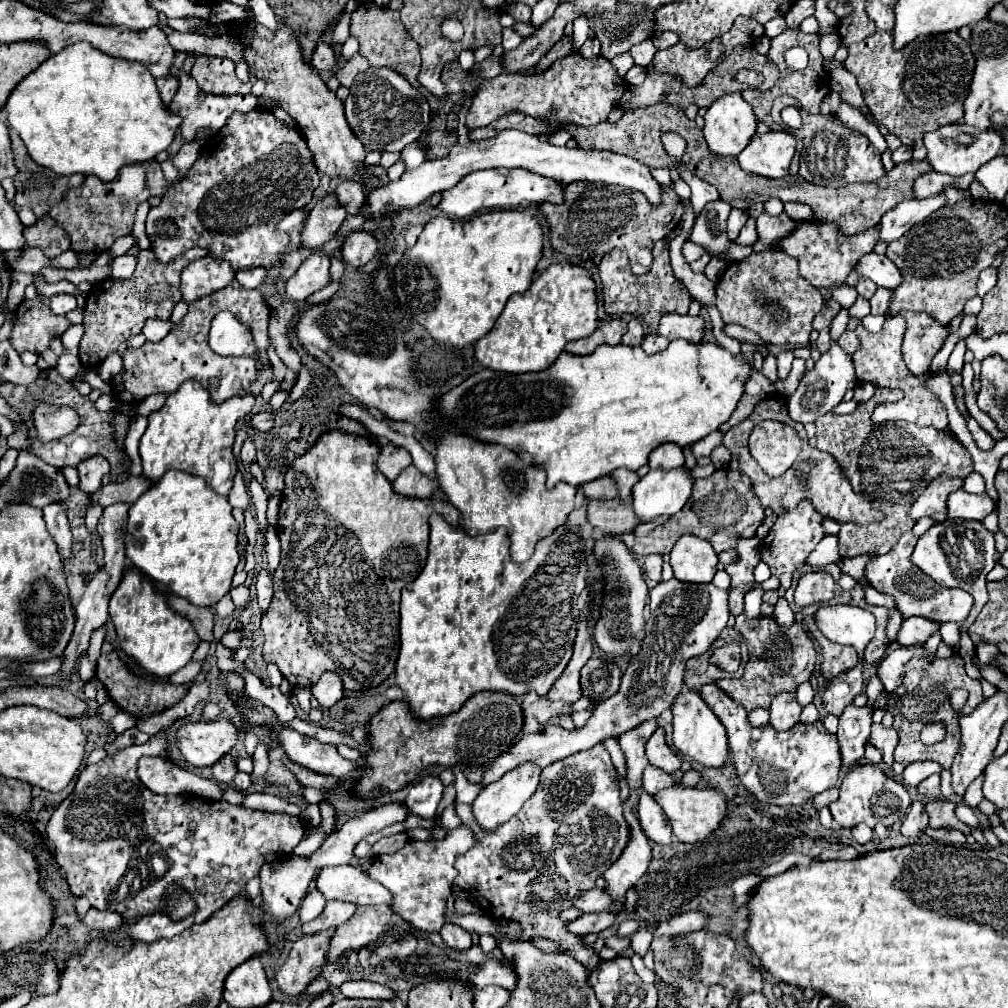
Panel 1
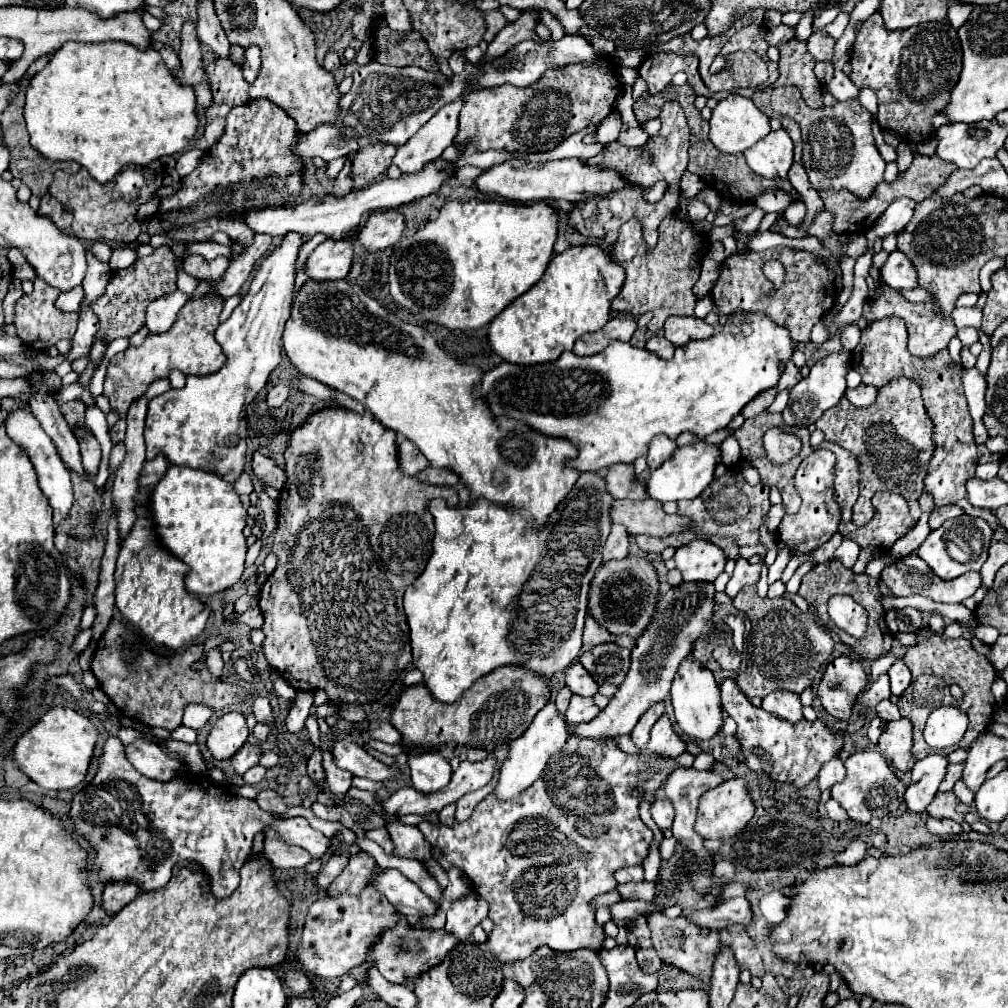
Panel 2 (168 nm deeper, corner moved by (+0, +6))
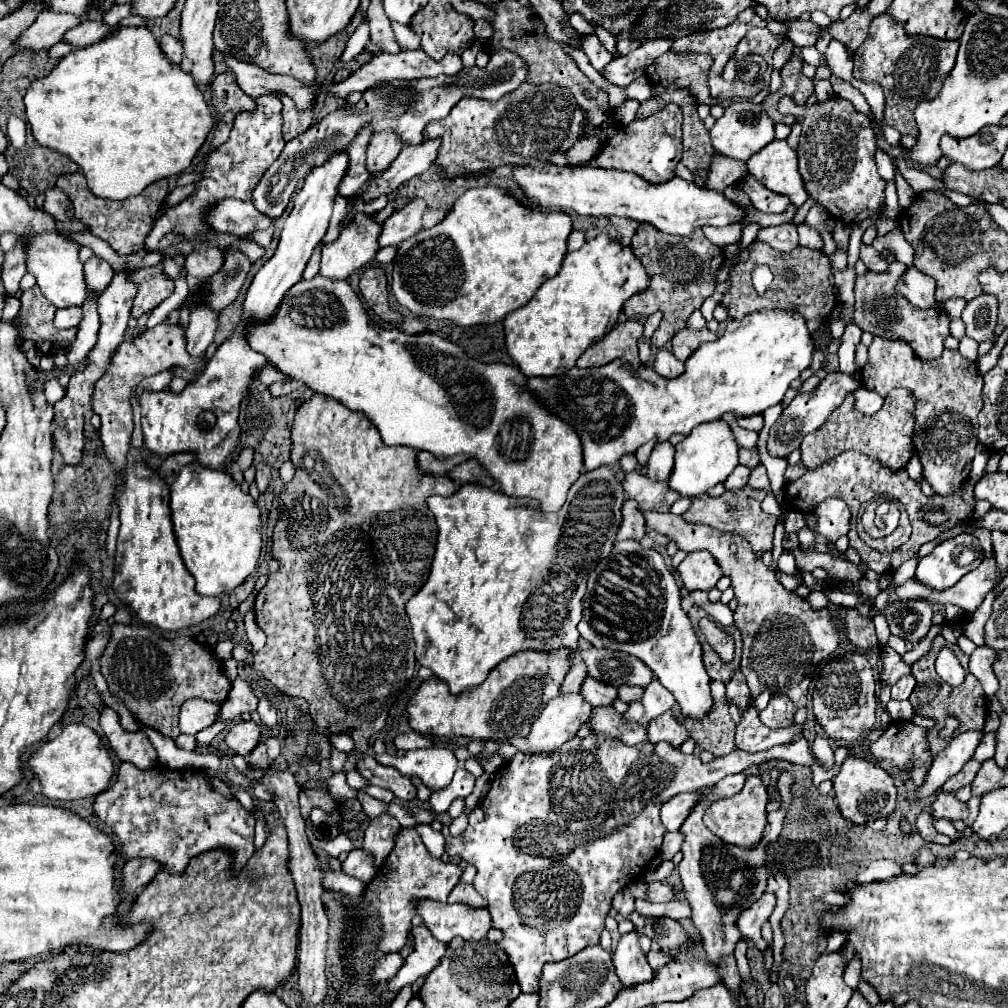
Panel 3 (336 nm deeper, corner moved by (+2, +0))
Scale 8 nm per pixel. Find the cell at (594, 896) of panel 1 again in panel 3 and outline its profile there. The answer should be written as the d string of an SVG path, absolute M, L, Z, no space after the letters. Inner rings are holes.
M652 882L652 884L648 884L648 900L650 902L674 900L674 890L666 882Z

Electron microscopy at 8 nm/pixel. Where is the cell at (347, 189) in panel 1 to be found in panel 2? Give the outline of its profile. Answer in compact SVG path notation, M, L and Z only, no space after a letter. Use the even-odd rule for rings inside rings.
M384 142L368 144L362 150L358 150L354 156L354 164L352 164L354 188L360 190L360 188L372 184L374 180L378 180L392 164L396 150L398 150L396 146L384 144Z

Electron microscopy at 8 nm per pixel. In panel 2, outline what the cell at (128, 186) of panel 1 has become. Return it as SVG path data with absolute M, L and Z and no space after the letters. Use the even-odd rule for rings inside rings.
M156 164L148 166L146 170L148 174L144 176L140 168L126 168L108 184L98 184L84 170L80 170L78 174L58 172L54 174L54 180L50 184L50 194L54 194L54 198L58 198L58 202L62 202L74 214L72 222L74 236L92 242L114 240L132 244L142 232L142 222L138 220L140 204L148 202L154 196L154 192L162 188L162 170L156 168Z

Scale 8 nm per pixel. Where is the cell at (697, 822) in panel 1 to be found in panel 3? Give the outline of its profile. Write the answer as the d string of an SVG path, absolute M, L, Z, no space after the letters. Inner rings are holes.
M748 776L744 788L738 794L708 806L704 814L704 824L712 834L720 836L720 840L724 840L726 844L752 846L752 844L758 844L762 838L762 832L766 826L766 804L768 804L768 792L762 776Z

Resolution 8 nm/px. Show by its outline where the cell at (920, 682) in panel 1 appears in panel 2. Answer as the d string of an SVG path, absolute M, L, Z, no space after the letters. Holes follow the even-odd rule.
M932 634L930 638L926 638L926 640L918 642L916 646L908 648L908 652L906 652L906 656L902 660L912 672L912 684L900 696L898 708L900 708L902 716L910 718L912 724L914 724L914 756L918 760L922 760L928 754L936 752L934 748L930 748L924 742L922 730L924 730L924 724L926 724L930 712L936 706L954 702L954 698L950 696L950 684L958 684L962 688L962 692L964 692L962 710L970 716L970 726L968 726L959 748L970 746L978 738L978 734L984 732L986 726L990 724L992 710L994 710L994 696L990 692L990 686L992 686L992 682L996 678L996 672L990 666L990 662L986 660L986 656L978 654L966 638L950 640L950 638L944 638L940 634Z

